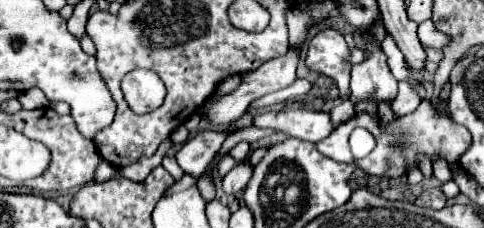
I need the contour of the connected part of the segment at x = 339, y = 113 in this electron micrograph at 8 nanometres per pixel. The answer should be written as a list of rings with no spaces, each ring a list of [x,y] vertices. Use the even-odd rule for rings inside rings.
[[[341,102],[331,110],[331,118],[333,118],[333,126],[343,124],[345,120],[349,120],[355,114],[355,108],[349,106],[349,102]]]

